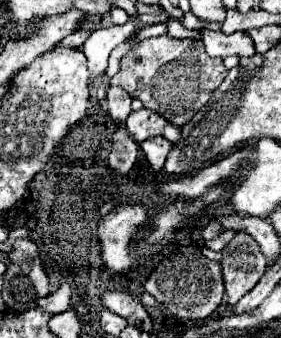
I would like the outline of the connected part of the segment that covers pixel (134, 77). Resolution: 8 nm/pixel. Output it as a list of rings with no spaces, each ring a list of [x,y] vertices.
[[[168,35],[150,37],[140,41],[120,59],[120,71],[112,77],[110,85],[124,87],[130,97],[140,99],[146,109],[160,113],[174,125],[186,125],[194,113],[204,107],[228,75],[222,59],[208,57],[202,41],[196,39],[174,39]]]

